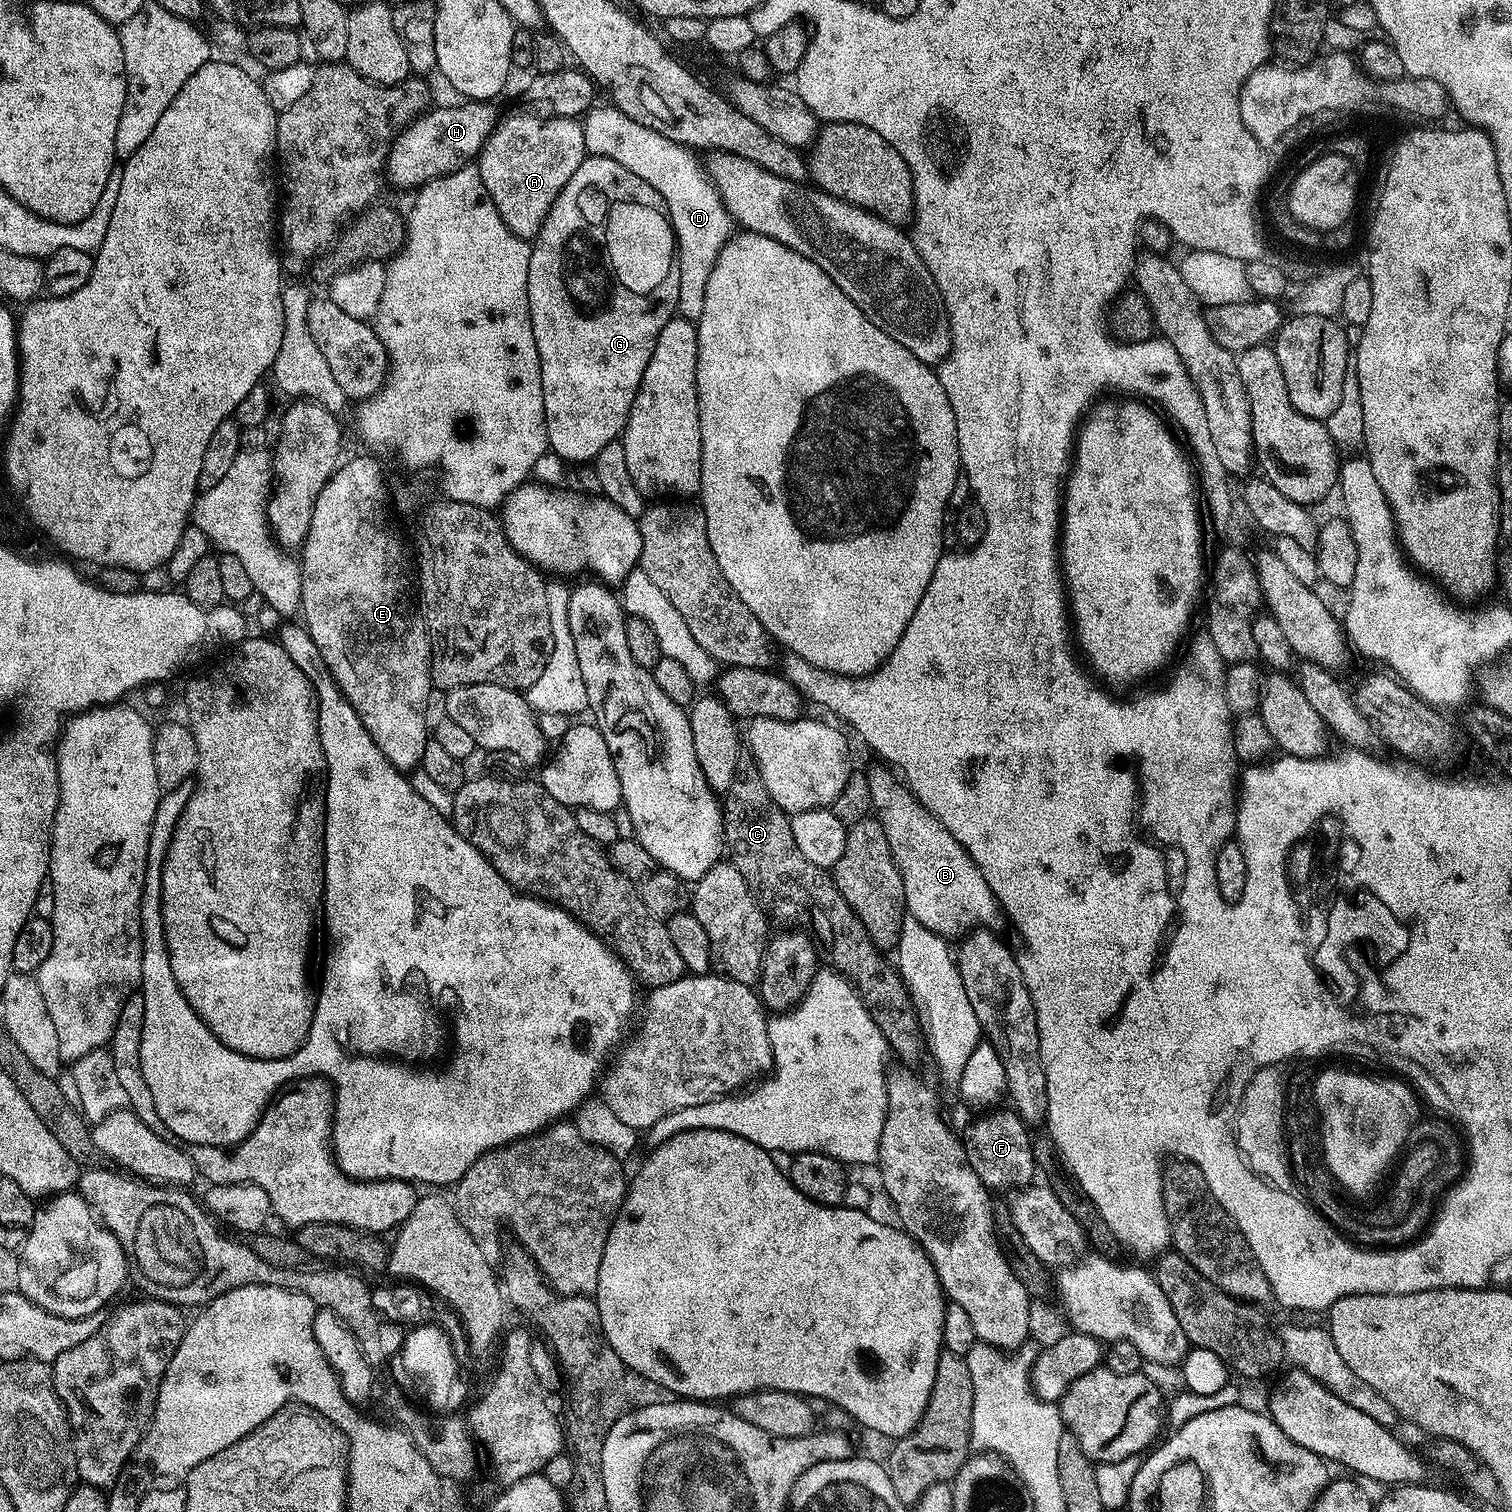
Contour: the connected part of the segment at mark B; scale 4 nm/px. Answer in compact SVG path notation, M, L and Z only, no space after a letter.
M880 767L884 768L866 772L870 798L875 819L880 821L882 830L886 830L886 842L890 842L892 857L900 871L907 915L942 937L967 937L976 920L998 912L996 898L986 878L982 878L982 870L978 870L954 834L901 783L897 773L891 767Z

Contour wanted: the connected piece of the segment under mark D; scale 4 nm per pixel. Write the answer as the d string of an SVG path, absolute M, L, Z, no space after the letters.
M605 102L601 108L589 108L582 117L582 123L584 151L587 155L610 158L626 166L630 174L638 174L642 182L654 186L672 224L672 233L676 236L676 311L683 319L699 321L710 270L714 268L718 254L734 232L734 221L724 208L716 188L702 169L701 163L699 166L685 145L675 144L670 138L642 126L642 122L630 118L621 108L611 103Z

